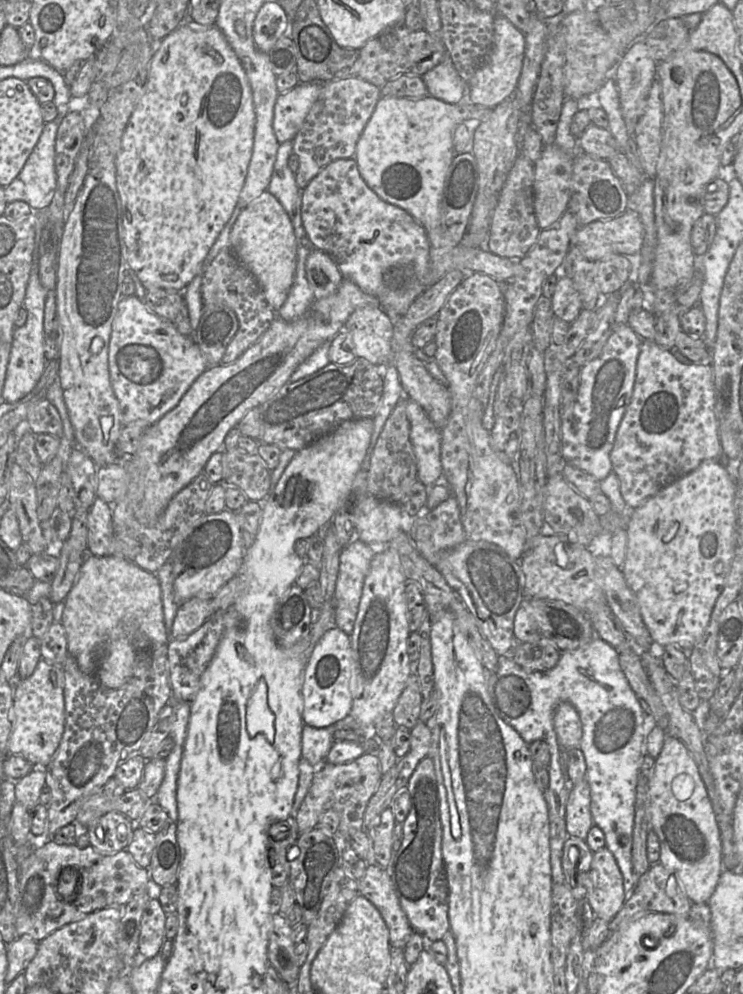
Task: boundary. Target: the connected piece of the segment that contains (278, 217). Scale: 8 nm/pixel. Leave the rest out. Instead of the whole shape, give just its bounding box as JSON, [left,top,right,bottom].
[229,190,297,312]

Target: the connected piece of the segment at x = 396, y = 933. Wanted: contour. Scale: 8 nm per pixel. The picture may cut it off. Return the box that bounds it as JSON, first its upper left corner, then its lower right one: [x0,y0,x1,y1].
[358,865,414,949]

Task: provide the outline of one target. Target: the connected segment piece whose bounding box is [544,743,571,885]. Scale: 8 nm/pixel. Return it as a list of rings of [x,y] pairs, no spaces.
[[[557,743],[557,753],[550,754],[548,767],[549,785],[545,790],[545,800],[548,806],[550,823],[550,865],[551,877],[554,884],[566,884],[562,870],[562,855],[565,841],[569,834],[566,830],[566,805],[570,792],[561,770],[561,748]]]

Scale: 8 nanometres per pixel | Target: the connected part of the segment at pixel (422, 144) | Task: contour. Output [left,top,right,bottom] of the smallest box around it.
[354,95,519,284]

